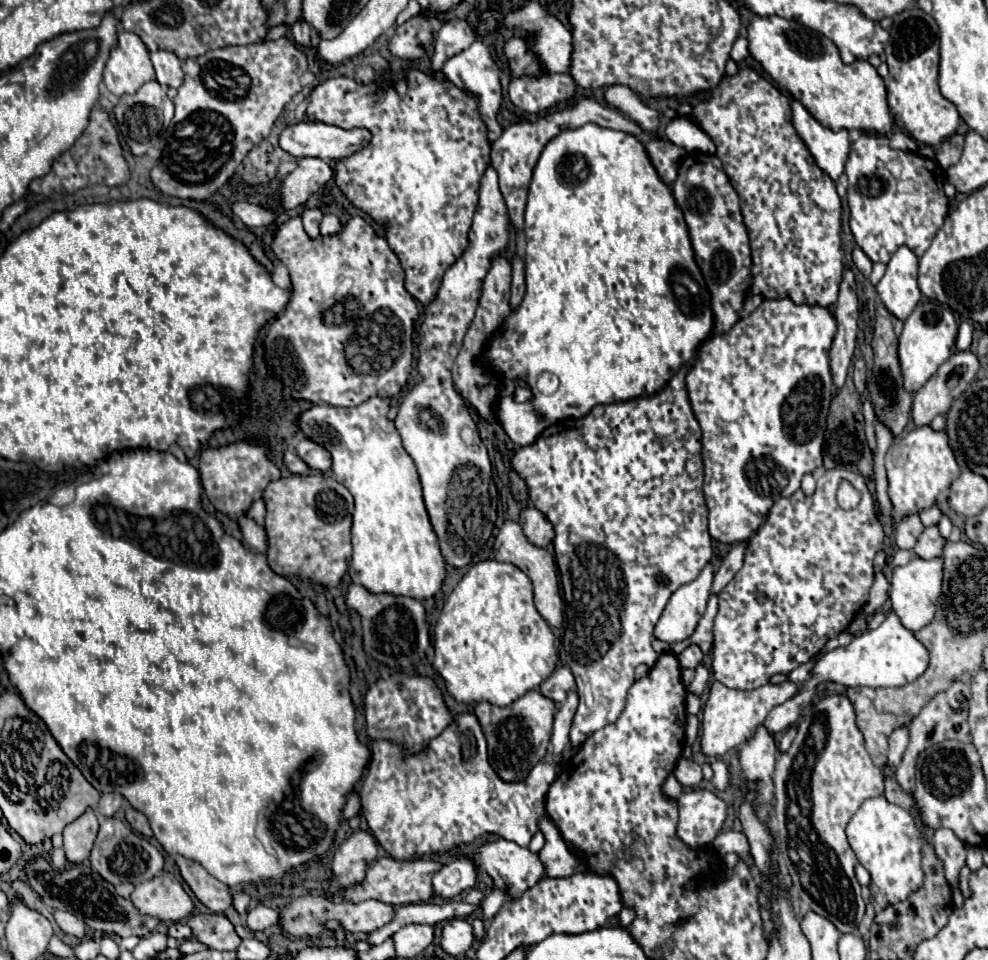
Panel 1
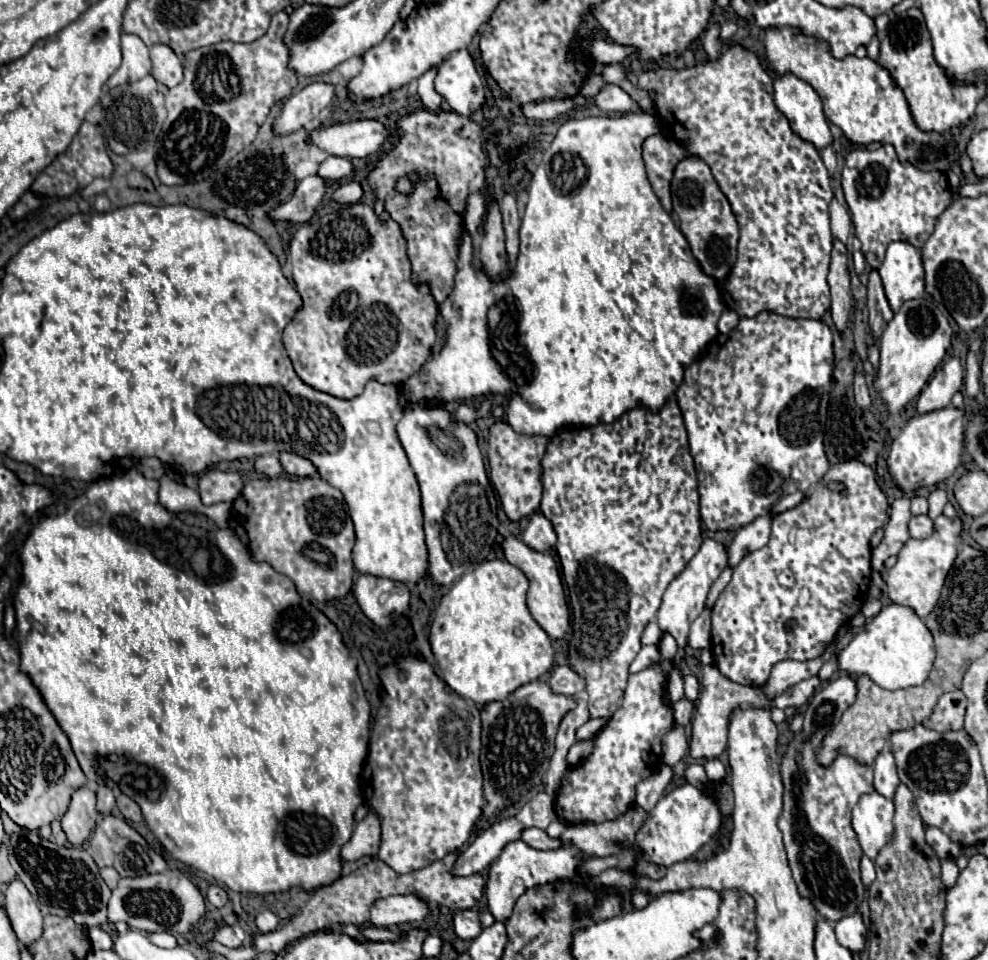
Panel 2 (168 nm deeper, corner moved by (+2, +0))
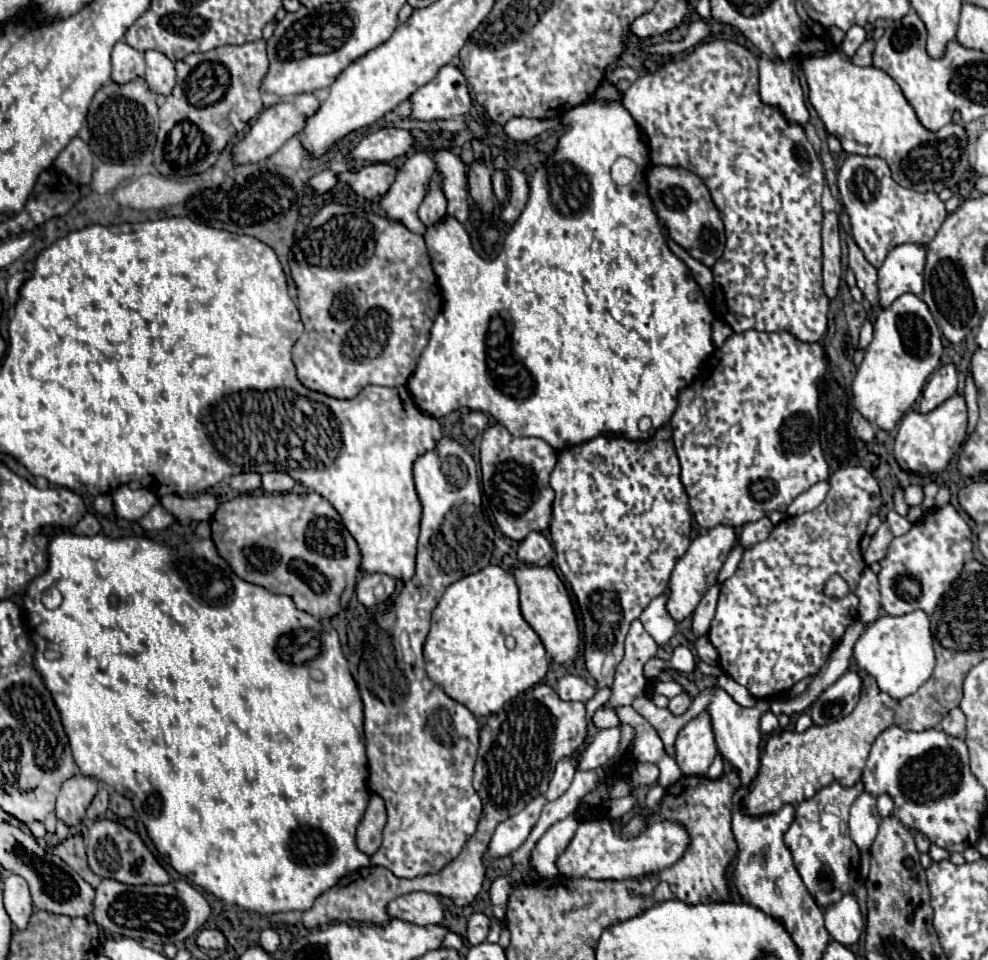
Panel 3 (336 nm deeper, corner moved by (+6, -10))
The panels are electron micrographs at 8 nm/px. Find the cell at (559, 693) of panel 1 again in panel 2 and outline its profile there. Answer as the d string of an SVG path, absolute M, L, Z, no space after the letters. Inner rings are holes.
M558 666L556 670L552 670L548 684L554 694L564 696L574 696L584 690L584 680L570 666Z

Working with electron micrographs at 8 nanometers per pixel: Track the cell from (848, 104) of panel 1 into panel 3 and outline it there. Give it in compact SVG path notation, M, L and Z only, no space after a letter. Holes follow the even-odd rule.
M830 52L822 58L810 58L802 62L802 68L808 80L808 88L810 88L810 102L816 108L818 116L822 118L828 134L840 140L844 152L884 158L892 170L894 182L918 192L928 192L928 190L940 192L944 188L950 188L956 192L958 184L964 178L968 178L970 160L968 160L968 136L966 136L964 126L950 122L938 132L926 130L920 124L910 102L904 98L900 86L884 70L874 68L874 66L868 66L868 68L854 66L850 60L846 60L838 52Z

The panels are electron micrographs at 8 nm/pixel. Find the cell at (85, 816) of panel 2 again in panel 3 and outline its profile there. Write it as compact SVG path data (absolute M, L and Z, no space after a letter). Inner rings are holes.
M76 772L74 778L68 778L60 788L56 802L56 816L68 826L78 824L84 818L86 808L90 806L94 794L98 792L98 786L100 782L96 778Z

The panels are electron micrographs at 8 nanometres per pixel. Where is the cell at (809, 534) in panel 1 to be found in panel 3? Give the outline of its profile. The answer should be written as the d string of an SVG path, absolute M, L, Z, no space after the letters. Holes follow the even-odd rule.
M848 466L836 470L830 476L826 500L806 514L786 516L778 526L774 526L764 542L746 548L736 572L722 584L708 638L720 654L718 666L738 684L742 684L756 700L780 698L802 678L814 676L840 642L846 628L858 620L858 598L854 588L866 568L860 552L860 538L866 532L870 516L878 512L880 504L882 496L878 482L866 468ZM836 572L850 586L850 594L842 600L834 600L824 594L828 576Z

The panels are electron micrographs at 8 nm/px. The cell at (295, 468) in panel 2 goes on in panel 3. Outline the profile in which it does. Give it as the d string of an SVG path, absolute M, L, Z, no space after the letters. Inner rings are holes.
M268 472L268 474L262 474L262 490L268 492L268 494L274 494L274 492L290 492L294 488L294 480L284 474L284 472Z

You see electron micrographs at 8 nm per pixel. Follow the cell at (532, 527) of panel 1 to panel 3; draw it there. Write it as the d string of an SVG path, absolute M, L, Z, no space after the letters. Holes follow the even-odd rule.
M530 532L518 548L518 558L524 564L532 564L532 566L548 566L554 558L554 548L552 544L546 540L546 536L542 532Z

